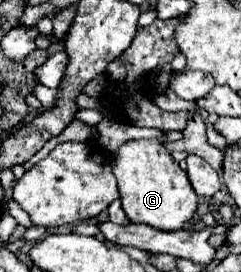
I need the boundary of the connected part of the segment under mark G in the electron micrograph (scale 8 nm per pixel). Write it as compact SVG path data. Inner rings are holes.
M126 141L112 155L112 173L118 181L122 209L132 223L148 223L162 231L184 229L190 223L198 207L198 195L194 193L186 173L160 141Z

